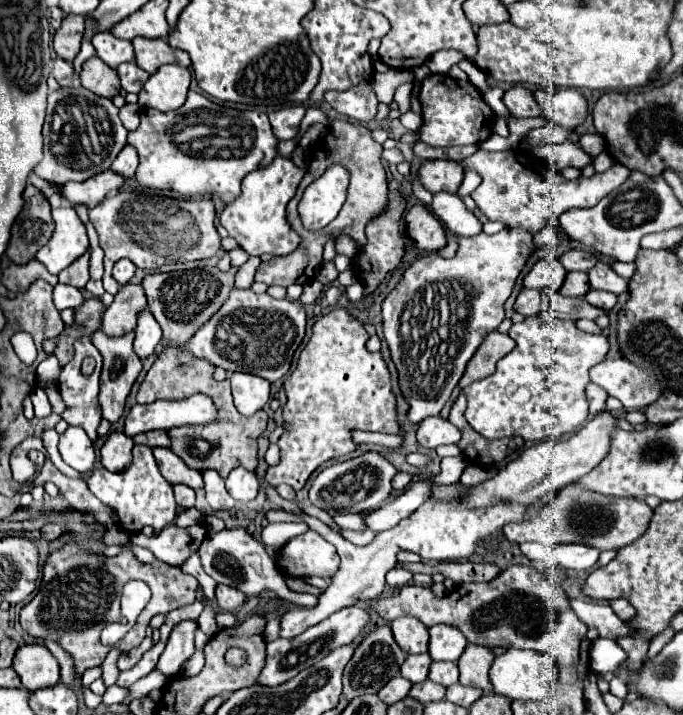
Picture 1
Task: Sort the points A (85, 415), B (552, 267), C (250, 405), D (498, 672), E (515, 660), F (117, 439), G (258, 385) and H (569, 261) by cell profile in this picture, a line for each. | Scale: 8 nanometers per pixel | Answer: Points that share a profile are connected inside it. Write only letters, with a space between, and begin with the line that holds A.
A
B
C G
D E
F
H

